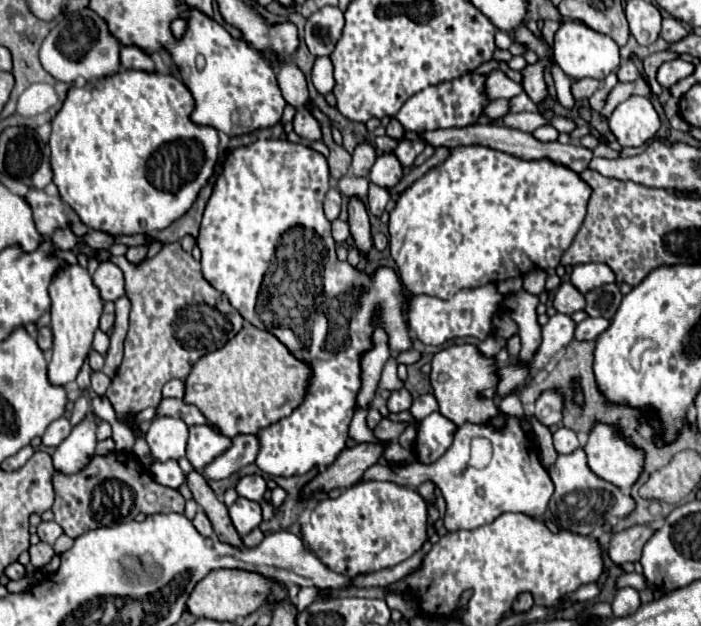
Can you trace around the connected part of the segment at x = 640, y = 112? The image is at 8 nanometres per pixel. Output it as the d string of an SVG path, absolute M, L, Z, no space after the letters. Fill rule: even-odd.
M631 95L609 117L609 127L623 147L641 147L659 131L659 115L649 97Z

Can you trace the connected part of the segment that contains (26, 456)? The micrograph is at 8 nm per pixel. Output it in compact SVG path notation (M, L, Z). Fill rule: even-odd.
M25 445L19 453L15 453L15 455L7 457L7 459L1 463L1 469L5 469L5 471L15 471L15 469L23 467L23 465L31 459L31 455L33 455L33 453L35 453L35 449L33 449L31 445Z

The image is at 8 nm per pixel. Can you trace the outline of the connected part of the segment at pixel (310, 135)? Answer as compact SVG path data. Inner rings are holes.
M297 109L295 117L293 117L293 129L305 141L319 141L321 139L321 127L319 127L317 119L307 109Z

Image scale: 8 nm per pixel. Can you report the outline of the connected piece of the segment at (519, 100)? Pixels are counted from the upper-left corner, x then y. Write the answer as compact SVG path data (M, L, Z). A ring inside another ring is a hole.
M519 93L509 99L509 113L523 113L523 111L539 111L539 107L527 97L527 93Z

